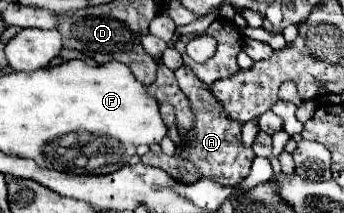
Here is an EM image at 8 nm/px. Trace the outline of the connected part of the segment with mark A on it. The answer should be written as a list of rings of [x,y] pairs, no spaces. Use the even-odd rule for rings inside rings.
[[[186,64],[180,66],[176,70],[176,80],[178,80],[180,90],[188,96],[190,110],[196,118],[194,128],[184,136],[184,146],[180,148],[180,152],[174,152],[172,156],[166,156],[164,152],[160,152],[160,154],[148,152],[142,156],[142,164],[162,168],[164,172],[168,172],[174,180],[178,180],[182,184],[192,184],[192,182],[198,182],[200,178],[210,178],[222,186],[234,186],[236,182],[240,182],[242,178],[248,176],[250,164],[254,160],[252,148],[246,148],[240,142],[242,124],[236,120],[228,120],[224,116],[222,106],[210,94],[210,86],[200,82],[194,76],[194,72],[190,70],[190,66],[186,66]]]

